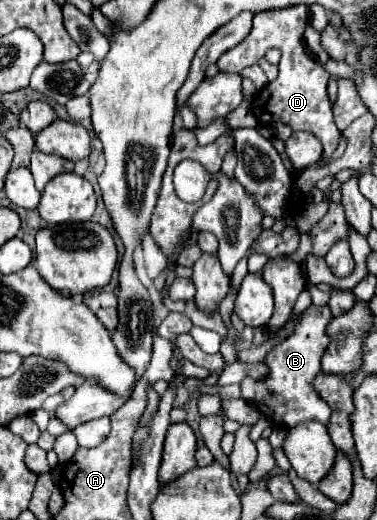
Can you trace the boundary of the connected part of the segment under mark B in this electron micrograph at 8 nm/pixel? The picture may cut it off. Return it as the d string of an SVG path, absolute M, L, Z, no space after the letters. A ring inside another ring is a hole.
M310 305L303 314L299 326L295 332L279 346L275 346L267 358L265 364L269 366L269 376L261 382L253 378L243 378L241 380L241 398L253 404L265 404L269 412L273 412L275 424L277 426L287 426L293 428L305 420L315 420L321 424L329 422L329 406L317 392L313 392L313 380L321 372L321 356L325 354L325 348L329 346L329 334L327 326L329 320L333 318L329 306Z

